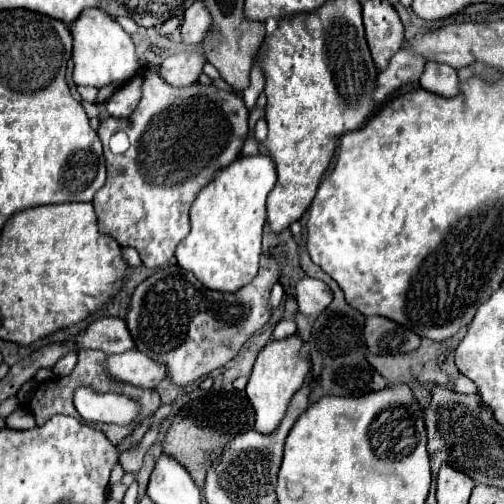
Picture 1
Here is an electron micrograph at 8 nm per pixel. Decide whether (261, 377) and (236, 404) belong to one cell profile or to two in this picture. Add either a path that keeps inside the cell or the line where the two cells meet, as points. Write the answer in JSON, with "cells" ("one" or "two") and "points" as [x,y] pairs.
{"cells":"two","points":[[245,391],[246,395],[248,396],[248,399],[250,400],[251,408],[253,408],[254,410],[253,428]]}

